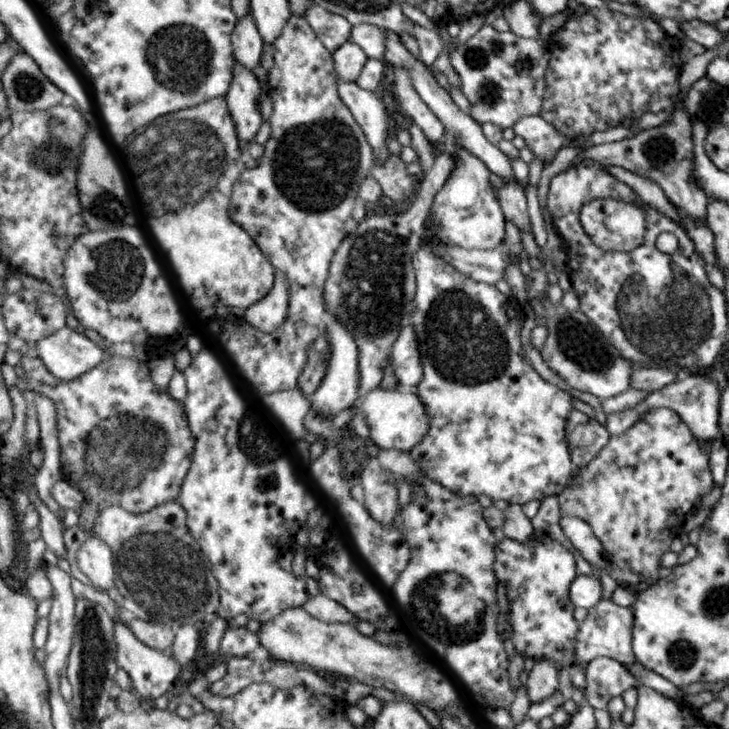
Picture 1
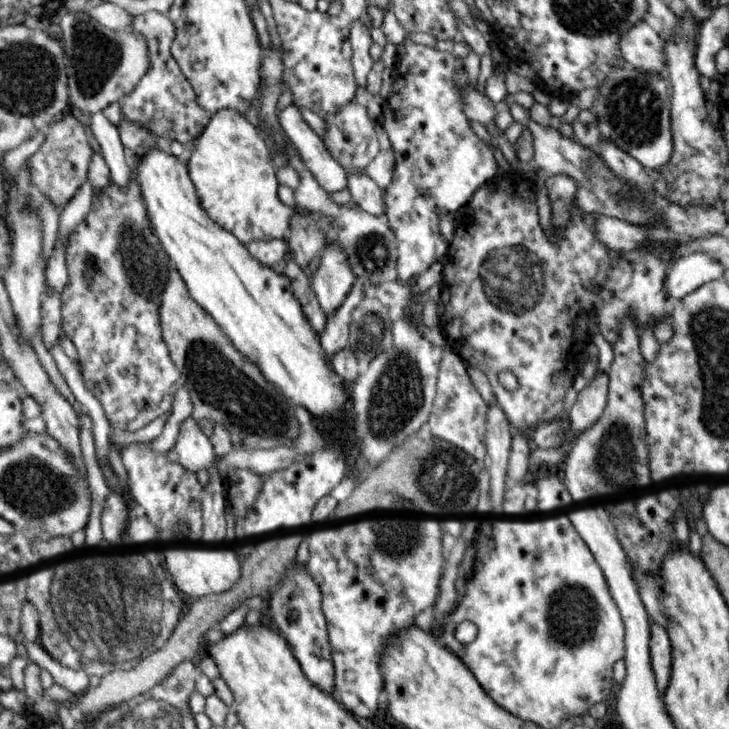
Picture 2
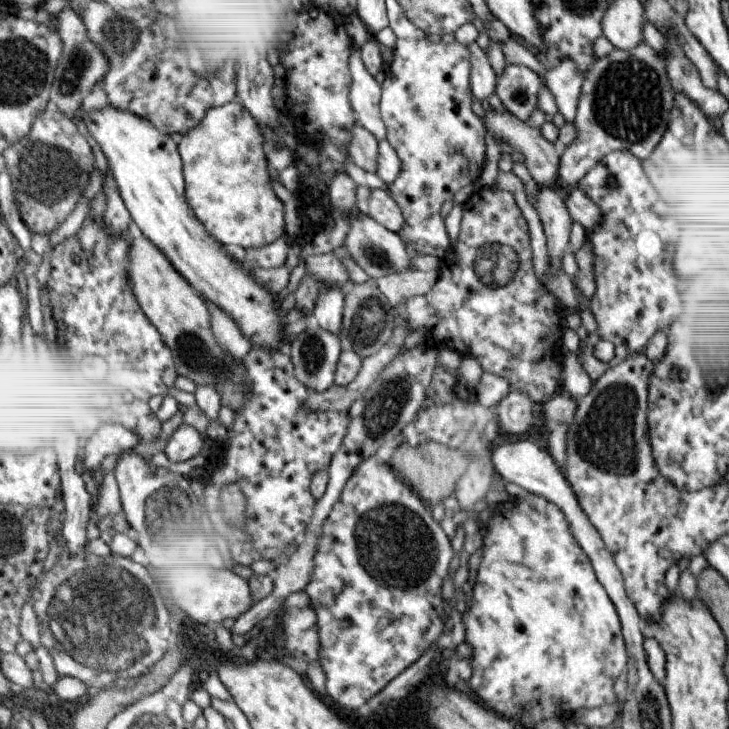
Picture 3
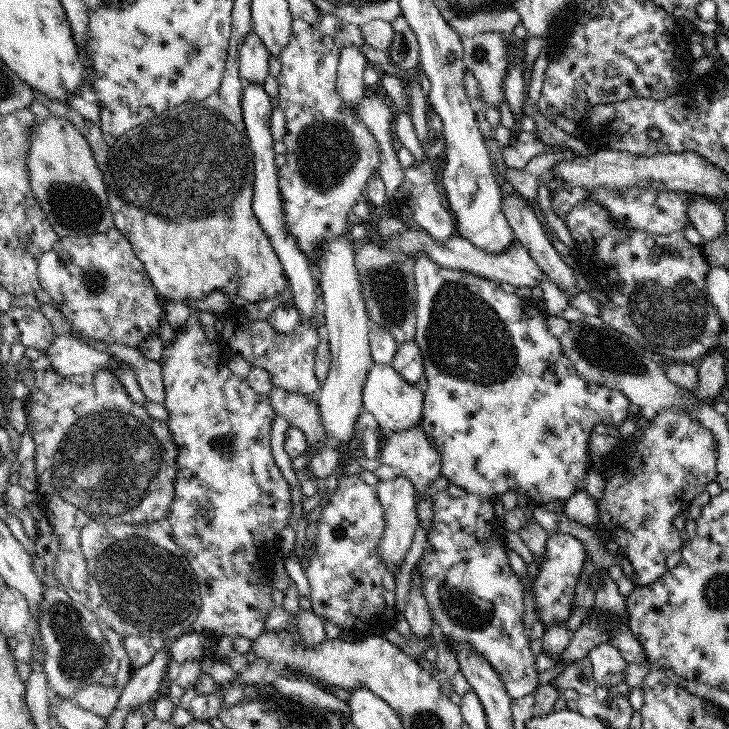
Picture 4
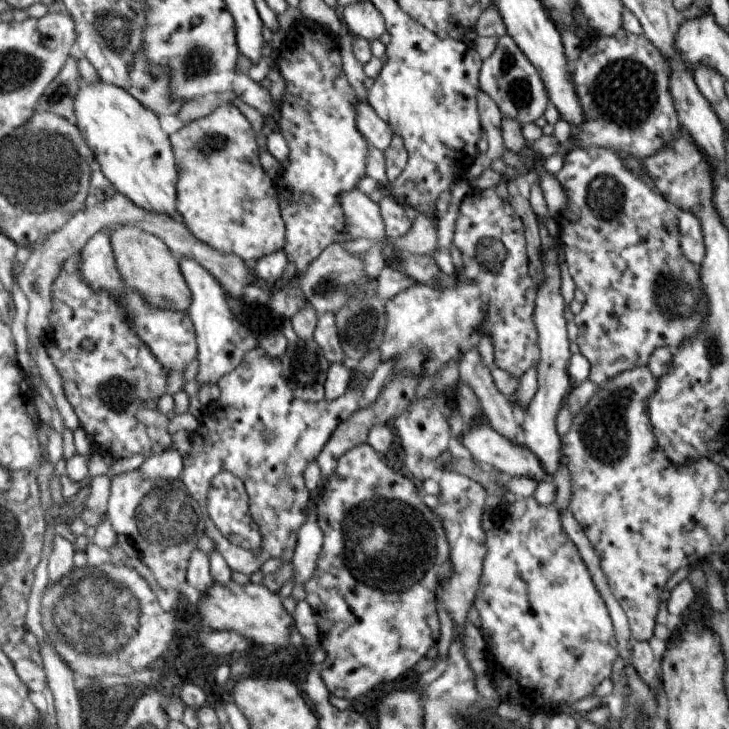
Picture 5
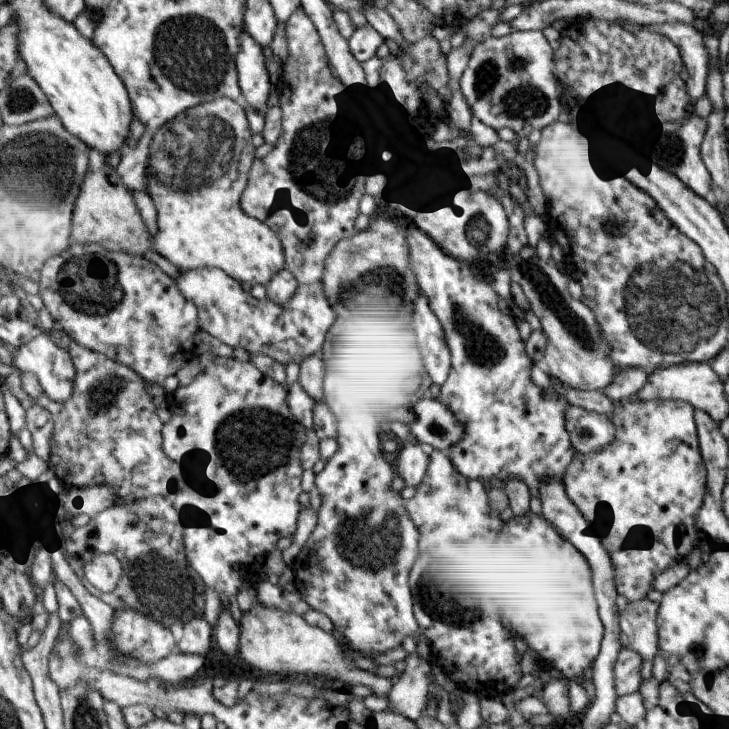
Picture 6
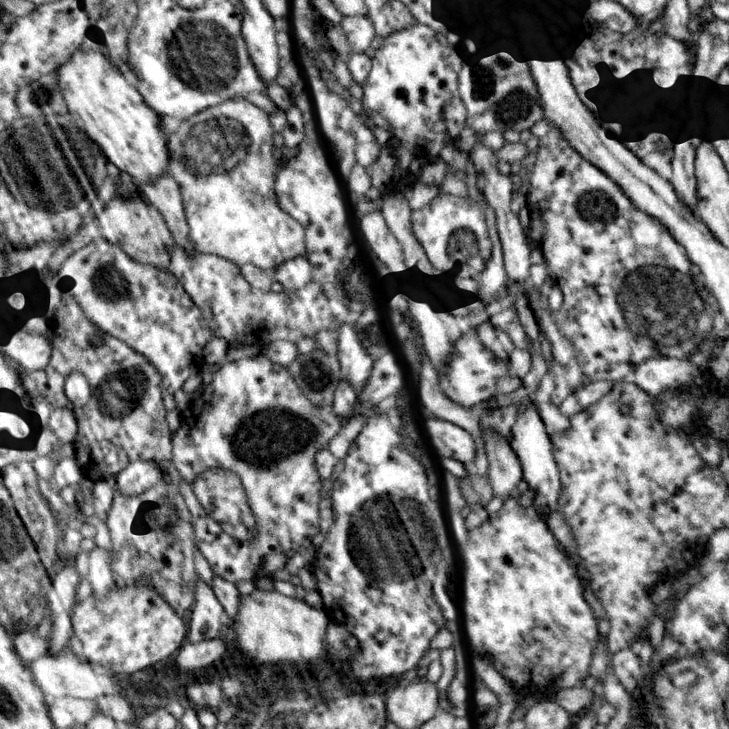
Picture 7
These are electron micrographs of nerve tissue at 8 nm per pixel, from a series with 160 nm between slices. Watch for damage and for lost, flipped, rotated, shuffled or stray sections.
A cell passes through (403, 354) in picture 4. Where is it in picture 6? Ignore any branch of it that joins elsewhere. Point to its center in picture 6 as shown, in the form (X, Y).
(428, 333)

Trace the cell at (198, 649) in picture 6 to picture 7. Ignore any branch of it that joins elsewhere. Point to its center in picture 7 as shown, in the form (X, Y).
(208, 619)

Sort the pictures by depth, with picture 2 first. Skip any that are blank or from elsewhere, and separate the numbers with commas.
2, 3, 5, 7, 6, 1, 4

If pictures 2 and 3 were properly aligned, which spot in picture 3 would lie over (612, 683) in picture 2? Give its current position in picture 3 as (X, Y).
(613, 690)

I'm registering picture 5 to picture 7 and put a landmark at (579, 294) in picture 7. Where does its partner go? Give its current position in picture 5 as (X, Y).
(595, 290)

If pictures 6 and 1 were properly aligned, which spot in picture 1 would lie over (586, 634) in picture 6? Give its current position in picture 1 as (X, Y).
(572, 643)

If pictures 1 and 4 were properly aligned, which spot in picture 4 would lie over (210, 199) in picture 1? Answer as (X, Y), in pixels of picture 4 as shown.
(225, 189)

